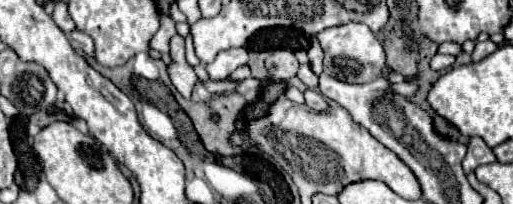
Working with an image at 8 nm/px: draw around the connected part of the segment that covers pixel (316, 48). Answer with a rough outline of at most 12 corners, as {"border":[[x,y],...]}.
{"border":[[314,42],[308,50],[310,68],[322,74],[322,50]]}

